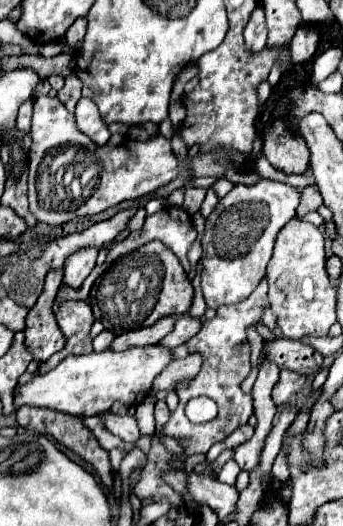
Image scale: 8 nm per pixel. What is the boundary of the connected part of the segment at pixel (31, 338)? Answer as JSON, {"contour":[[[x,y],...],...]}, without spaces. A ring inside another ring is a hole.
{"contour":[[[61,268],[51,270],[45,276],[45,288],[39,300],[25,318],[25,346],[39,364],[43,364],[51,354],[61,350],[65,344],[65,336],[61,334],[55,316],[51,312],[61,282],[63,282],[63,270]]]}

